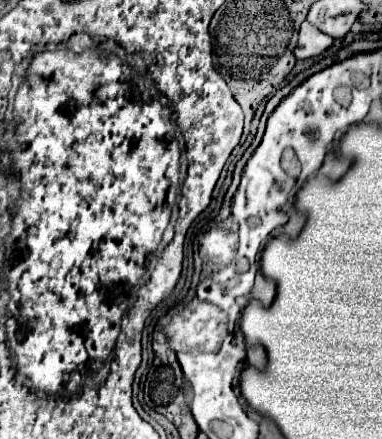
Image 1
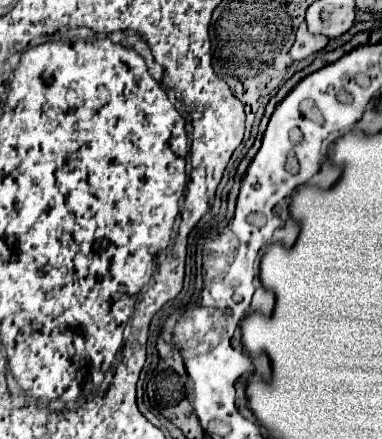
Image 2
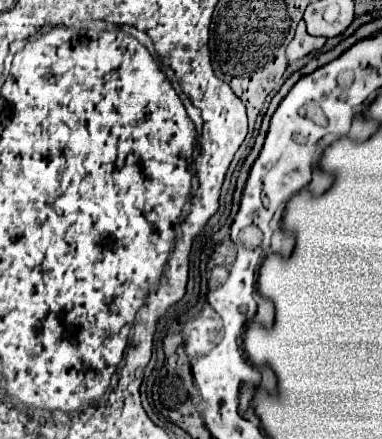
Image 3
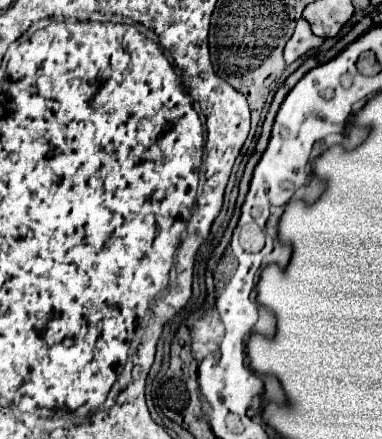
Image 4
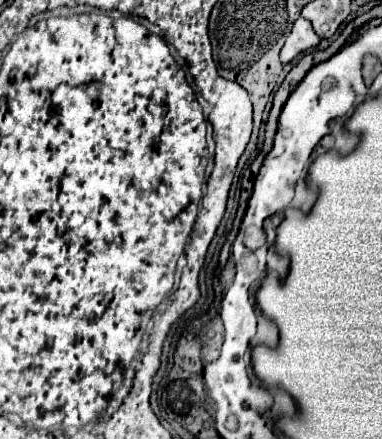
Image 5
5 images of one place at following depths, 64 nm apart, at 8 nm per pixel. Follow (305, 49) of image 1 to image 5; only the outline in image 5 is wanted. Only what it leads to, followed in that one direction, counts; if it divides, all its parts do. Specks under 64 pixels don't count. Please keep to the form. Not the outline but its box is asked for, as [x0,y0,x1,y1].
[280,18,320,64]

